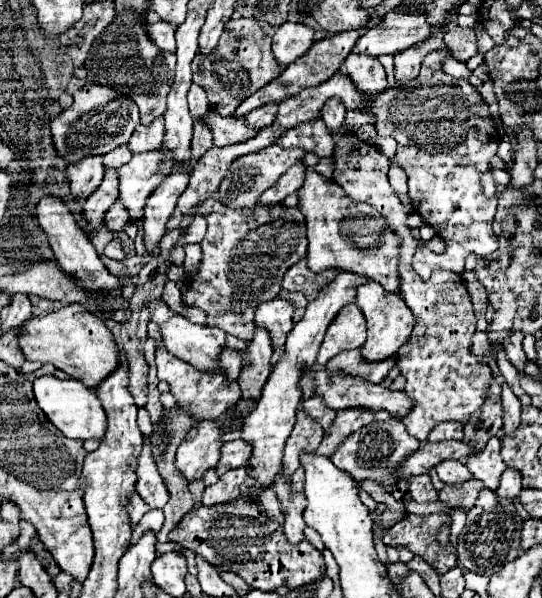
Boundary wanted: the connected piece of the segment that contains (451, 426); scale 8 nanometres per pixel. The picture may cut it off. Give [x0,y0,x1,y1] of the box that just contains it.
[428,421,464,443]

